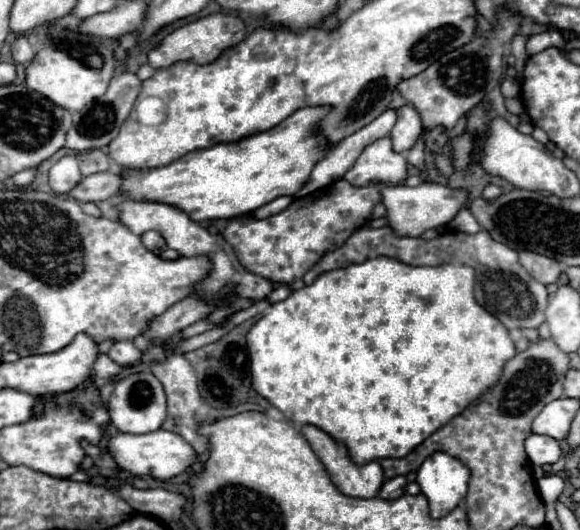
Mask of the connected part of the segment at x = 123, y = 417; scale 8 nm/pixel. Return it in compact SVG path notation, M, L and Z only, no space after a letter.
M152 371L124 377L120 383L116 383L110 395L108 411L112 425L122 433L150 433L160 429L166 419L166 393L162 389L162 383L154 377Z

